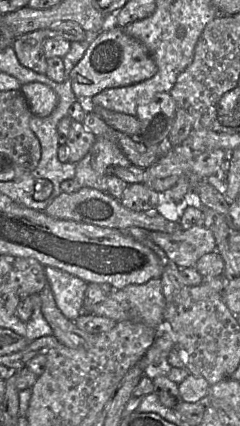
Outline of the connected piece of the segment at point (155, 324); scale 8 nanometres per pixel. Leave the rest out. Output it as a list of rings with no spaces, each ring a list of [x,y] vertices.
[[[160,277],[144,284],[112,290],[111,295],[95,305],[90,314],[108,317],[116,322],[142,323],[157,329],[164,321],[165,305]]]

